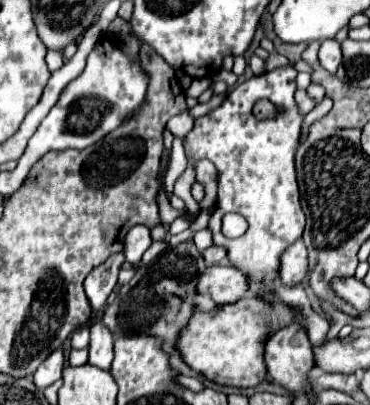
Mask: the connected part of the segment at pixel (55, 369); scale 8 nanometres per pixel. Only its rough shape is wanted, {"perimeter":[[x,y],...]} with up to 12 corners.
{"perimeter":[[56,349],[36,369],[34,383],[46,389],[62,377],[64,351]]}

